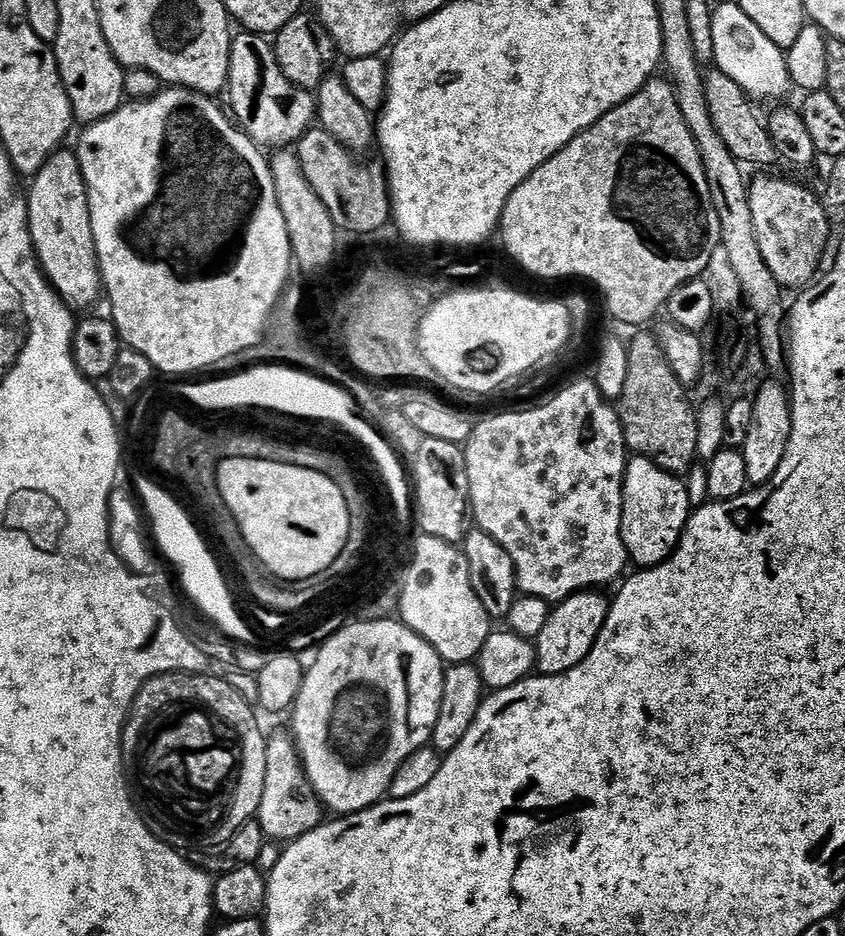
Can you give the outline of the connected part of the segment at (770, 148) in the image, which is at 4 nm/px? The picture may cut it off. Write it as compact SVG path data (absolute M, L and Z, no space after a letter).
M717 68L709 69L704 77L707 105L710 109L711 122L722 137L722 142L741 165L772 166L779 161L772 136L767 125L758 118L748 94L725 72Z

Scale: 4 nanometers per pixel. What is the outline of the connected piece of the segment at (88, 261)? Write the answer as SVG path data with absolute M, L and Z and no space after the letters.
M61 150L31 177L32 189L27 189L28 229L36 251L40 270L73 310L88 308L102 296L100 263L94 246L94 230L90 226L88 187L82 178L82 166L75 151Z

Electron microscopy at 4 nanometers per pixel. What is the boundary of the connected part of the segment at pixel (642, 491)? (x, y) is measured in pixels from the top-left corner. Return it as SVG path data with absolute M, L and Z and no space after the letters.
M633 455L624 469L624 509L622 510L622 538L628 551L628 559L641 569L654 568L667 560L676 551L680 535L688 525L690 507L688 508L688 488L679 476L672 476L666 470L654 466L646 458Z

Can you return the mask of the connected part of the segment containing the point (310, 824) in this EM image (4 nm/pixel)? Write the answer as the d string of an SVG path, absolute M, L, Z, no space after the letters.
M291 731L271 733L266 746L266 786L262 786L262 802L258 806L255 819L259 820L265 837L272 842L291 842L310 834L320 824L325 823L326 809L321 804L304 766Z

